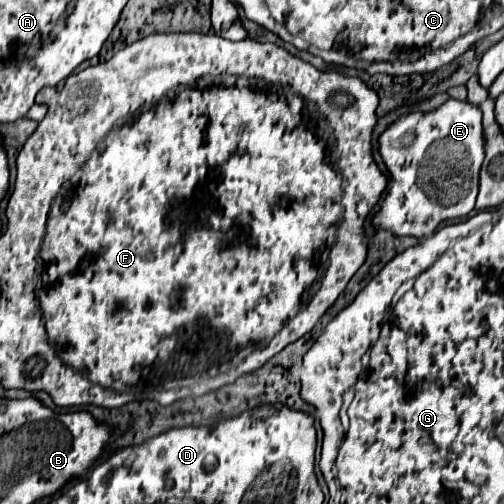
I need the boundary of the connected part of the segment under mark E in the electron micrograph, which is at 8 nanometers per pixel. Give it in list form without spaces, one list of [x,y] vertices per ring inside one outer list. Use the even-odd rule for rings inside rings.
[[[448,98],[442,106],[430,112],[410,112],[390,124],[380,134],[378,142],[384,164],[392,176],[392,186],[388,188],[380,210],[372,218],[372,226],[376,230],[426,240],[446,220],[464,218],[474,210],[478,194],[478,172],[484,162],[486,148],[482,110],[478,104]],[[408,130],[416,132],[416,142],[410,148],[400,148],[398,140]]]

